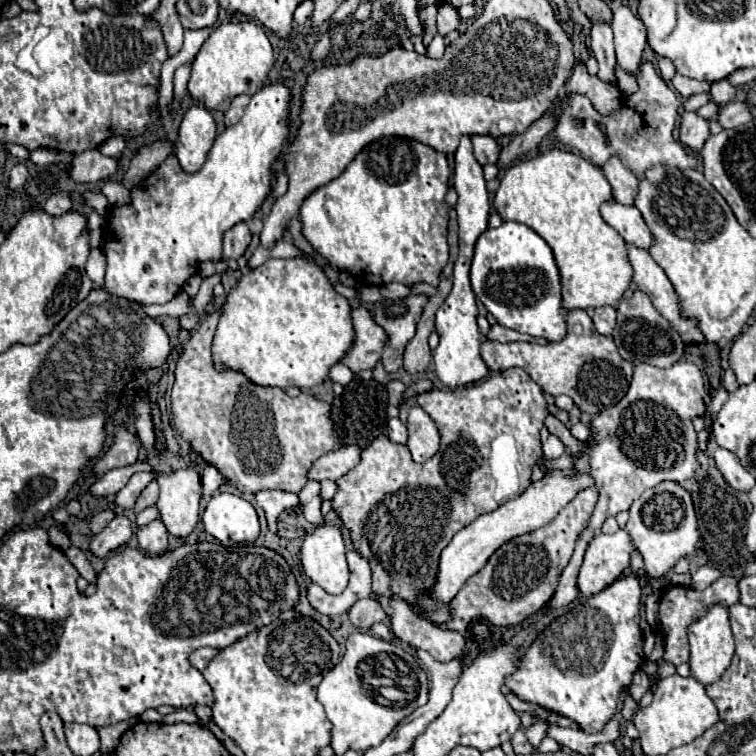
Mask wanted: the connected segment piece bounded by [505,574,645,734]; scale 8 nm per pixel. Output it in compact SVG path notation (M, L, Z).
M625 574L585 604L555 618L527 648L517 672L507 676L505 686L521 700L537 702L547 710L577 720L587 734L599 732L615 714L619 692L631 684L633 674L645 662L637 622L639 598L637 578Z

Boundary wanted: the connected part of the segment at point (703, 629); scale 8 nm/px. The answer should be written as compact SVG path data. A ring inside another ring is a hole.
M719 604L711 606L703 618L699 618L689 626L689 644L691 644L691 660L689 660L691 676L695 676L705 686L717 682L731 664L735 652L733 632L729 626L729 610Z

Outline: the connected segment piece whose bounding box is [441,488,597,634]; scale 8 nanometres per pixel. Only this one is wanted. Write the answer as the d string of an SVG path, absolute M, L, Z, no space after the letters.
M593 488L579 490L575 500L571 500L551 522L497 548L487 564L475 576L471 576L471 580L467 580L467 584L451 600L449 622L441 624L441 628L461 634L469 632L469 624L475 620L475 616L483 616L483 620L493 626L513 626L541 610L553 598L559 576L573 554L579 532L583 532L587 520L591 518L595 502L597 492Z

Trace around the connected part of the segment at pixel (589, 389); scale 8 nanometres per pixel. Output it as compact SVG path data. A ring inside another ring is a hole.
M573 310L567 316L567 336L561 342L549 342L547 346L541 346L529 342L501 344L485 340L481 352L489 370L501 372L519 366L543 388L543 392L551 396L567 394L587 414L599 414L615 406L625 396L633 374L631 362L619 356L611 338L595 332L593 320L585 310Z

